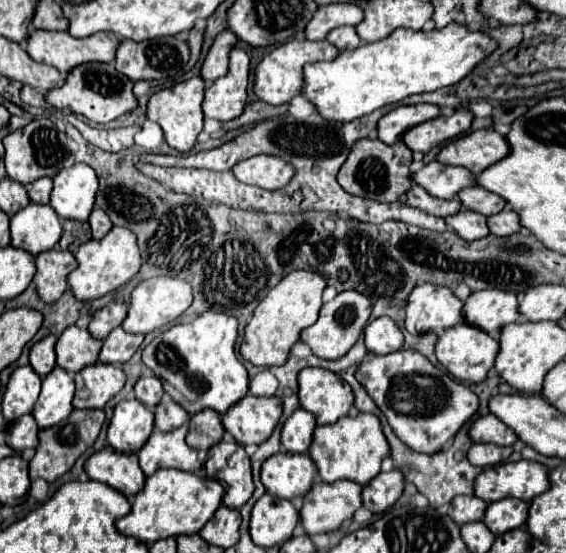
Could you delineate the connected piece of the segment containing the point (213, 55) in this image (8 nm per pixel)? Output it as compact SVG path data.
M223 30L215 44L211 46L205 62L203 62L203 68L201 68L201 78L211 82L211 80L217 80L221 76L225 76L229 72L229 54L231 50L235 48L237 44L237 36L231 32L231 30Z

